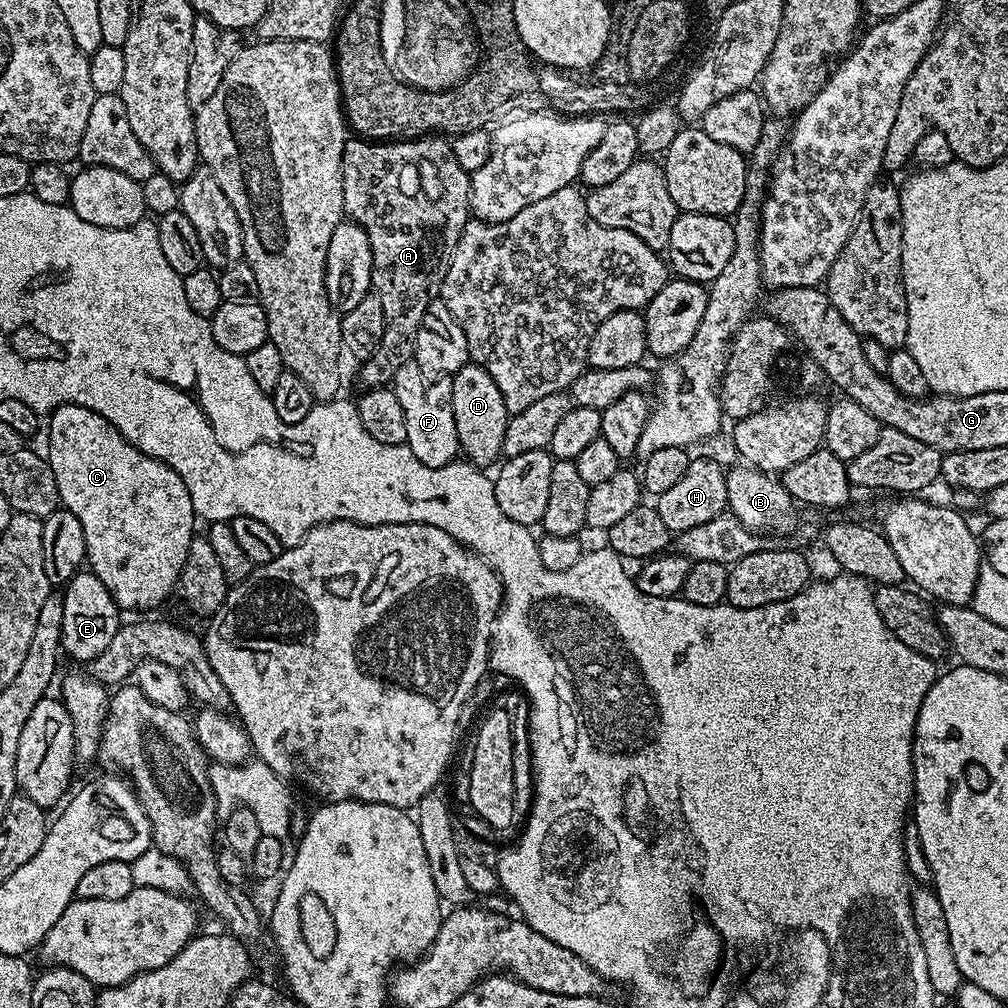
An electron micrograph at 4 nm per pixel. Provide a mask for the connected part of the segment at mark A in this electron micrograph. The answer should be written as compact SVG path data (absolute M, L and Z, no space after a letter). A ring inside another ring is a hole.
M400 138L395 142L352 139L345 143L342 162L344 214L351 223L362 226L362 230L366 230L366 238L370 238L372 291L382 298L384 315L384 333L372 357L359 365L360 380L365 389L382 388L391 385L402 366L413 363L422 314L426 314L430 302L439 297L448 261L470 219L472 182L470 174L458 166L458 158L454 158L447 139Z

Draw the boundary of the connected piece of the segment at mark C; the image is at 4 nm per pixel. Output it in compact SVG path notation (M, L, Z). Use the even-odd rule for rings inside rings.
M63 404L52 411L46 420L46 432L48 428L48 452L46 451L46 459L50 467L54 470L54 482L58 482L58 494L63 507L70 510L70 514L74 514L74 518L78 518L78 522L82 522L82 532L86 534L86 557L87 567L102 582L102 586L106 586L106 590L110 590L110 594L116 600L117 608L132 612L140 612L136 614L148 614L151 608L156 608L171 592L177 591L180 575L182 574L182 566L186 562L186 554L190 550L190 542L194 533L197 531L198 517L194 506L190 502L190 490L186 490L186 482L177 474L170 466L166 466L158 458L154 458L150 454L146 454L142 450L138 450L128 441L122 433L113 426L106 418L102 418L102 414L94 414L94 410L90 410L86 406L78 406L77 404Z

